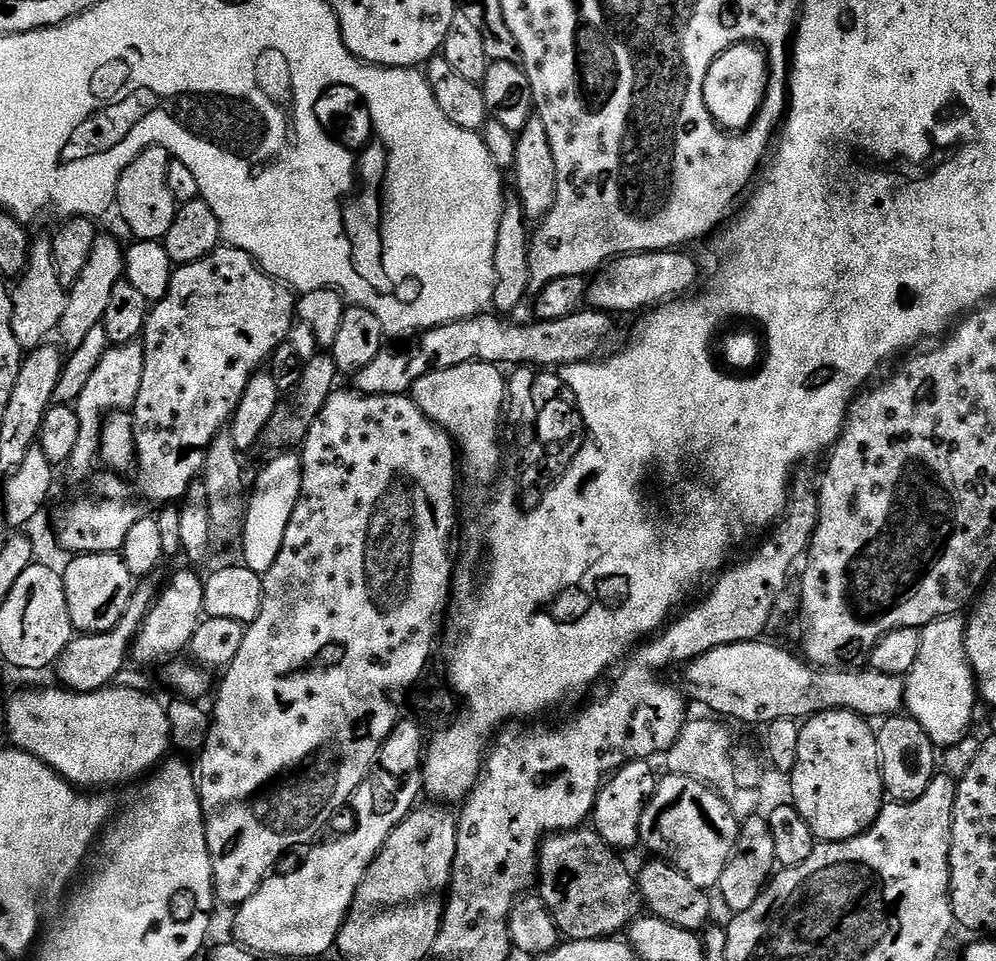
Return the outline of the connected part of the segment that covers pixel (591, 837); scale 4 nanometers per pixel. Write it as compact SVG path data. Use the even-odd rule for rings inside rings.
M581 826L571 832L557 832L545 839L540 849L538 895L550 910L561 937L573 940L607 940L623 933L632 921L642 915L638 880L628 873L619 860L617 849L611 848L591 827Z

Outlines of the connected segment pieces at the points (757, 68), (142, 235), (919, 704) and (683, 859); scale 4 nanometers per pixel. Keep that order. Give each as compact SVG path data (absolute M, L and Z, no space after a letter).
M736 44L725 50L710 66L706 74L704 97L710 114L725 130L743 130L752 123L764 103L764 91L768 89L768 61L757 45Z
M152 144L142 154L122 170L116 187L115 211L120 211L124 224L133 232L136 240L163 241L176 217L177 203L174 194L170 194L170 185L166 183L166 170L173 157L160 144Z
M960 614L925 624L920 629L922 647L918 649L918 662L914 662L906 677L904 703L907 715L926 730L940 750L962 742L969 735L976 700L978 704L976 675L966 654L965 627L965 617Z
M665 775L648 801L640 827L641 841L661 860L673 864L694 886L712 890L738 848L742 828L716 789L685 776Z

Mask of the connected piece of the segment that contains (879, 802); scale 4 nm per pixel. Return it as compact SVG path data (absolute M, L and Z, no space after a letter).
M820 712L800 724L797 764L790 775L791 803L806 818L817 841L849 840L861 836L880 814L886 803L884 776L880 773L880 747L869 721L854 712Z

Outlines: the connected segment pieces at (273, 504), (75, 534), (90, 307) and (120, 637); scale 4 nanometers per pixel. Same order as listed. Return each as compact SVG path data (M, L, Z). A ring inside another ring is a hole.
M284 450L281 456L276 456L256 476L256 485L253 483L248 498L248 510L244 514L244 530L242 545L244 544L243 567L261 574L268 572L274 566L274 558L278 558L278 550L282 550L282 538L286 538L286 526L290 526L290 514L294 514L294 506L298 506L298 498L302 490L302 466L300 457L295 451Z
M112 474L109 480L91 481L92 492L96 496L80 496L72 500L56 516L56 540L68 554L87 554L90 552L119 553L126 542L126 534L142 518L142 512L132 497L132 488L127 479Z
M104 234L97 235L94 250L90 254L90 259L86 261L86 267L82 269L78 282L74 282L74 286L67 289L66 314L62 314L62 322L58 329L58 337L60 336L61 340L59 343L65 349L77 348L86 338L86 334L90 334L90 330L94 330L94 326L103 324L106 309L110 307L110 294L114 294L116 283L125 279L125 255L125 245L120 245L114 237L104 236Z
M140 582L135 585L130 602L126 606L126 614L119 620L109 632L90 632L87 634L73 635L72 641L62 650L62 654L56 659L54 673L63 687L73 692L96 692L99 688L107 688L120 671L126 668L130 660L132 641L135 640L140 627L156 601L158 588L148 584L152 582Z

